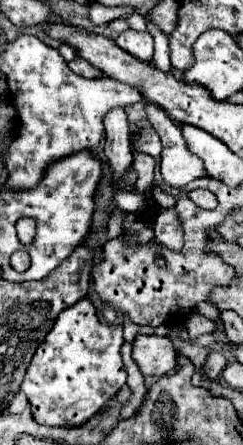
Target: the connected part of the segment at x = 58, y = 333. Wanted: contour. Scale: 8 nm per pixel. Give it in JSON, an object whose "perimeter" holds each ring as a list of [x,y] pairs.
{"perimeter":[[[88,298],[66,308],[54,322],[46,340],[38,346],[20,390],[26,394],[32,416],[46,426],[80,426],[90,420],[126,384],[126,370],[120,348],[123,327],[98,322],[96,309]]]}

